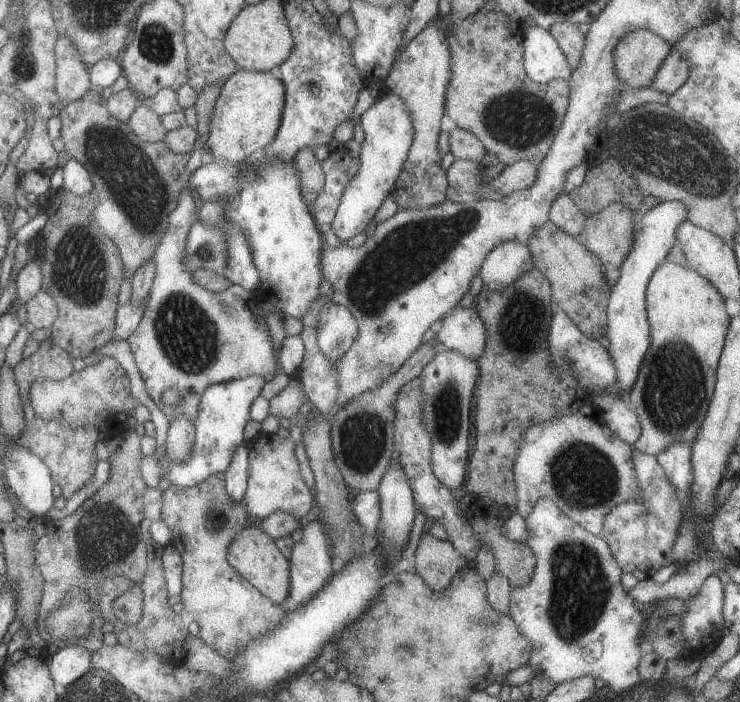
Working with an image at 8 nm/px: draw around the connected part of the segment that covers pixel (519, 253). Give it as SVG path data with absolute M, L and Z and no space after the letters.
M501 242L495 246L483 260L479 269L482 286L491 292L513 284L516 278L521 278L533 268L532 258L527 245L520 242Z

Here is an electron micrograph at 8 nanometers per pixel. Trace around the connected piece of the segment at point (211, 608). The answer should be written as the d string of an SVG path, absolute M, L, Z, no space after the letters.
M224 473L211 474L195 486L167 486L163 493L161 520L171 531L171 546L182 557L182 592L180 593L182 610L189 612L194 621L199 624L198 637L209 648L212 648L219 656L233 660L235 656L239 656L237 652L243 650L247 642L251 642L253 638L281 624L287 612L260 594L259 590L251 586L236 570L233 570L226 560L227 548L231 540L235 538L235 534L246 526L245 522L249 514L243 502L231 502L231 498L227 498L223 477Z

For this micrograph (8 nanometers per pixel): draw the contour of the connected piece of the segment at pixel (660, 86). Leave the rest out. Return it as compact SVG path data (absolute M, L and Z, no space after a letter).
M671 50L669 54L662 60L659 70L655 72L655 78L651 80L651 88L663 94L671 94L675 92L687 80L689 74L689 64L687 60Z

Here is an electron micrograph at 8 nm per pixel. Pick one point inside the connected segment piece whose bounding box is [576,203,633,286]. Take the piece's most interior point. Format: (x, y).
(608, 234)

